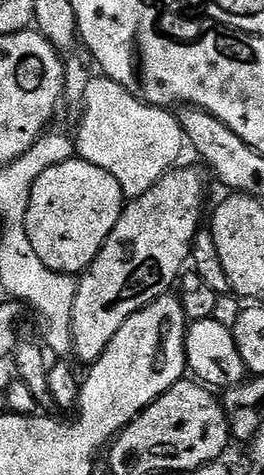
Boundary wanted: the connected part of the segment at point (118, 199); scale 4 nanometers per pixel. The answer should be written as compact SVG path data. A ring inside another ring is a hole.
M79 158L64 160L61 164L52 162L49 163L46 174L42 174L38 182L34 182L34 190L30 194L30 210L26 214L26 234L30 234L30 242L38 253L38 258L46 262L50 271L80 274L92 265L94 258L102 250L110 230L114 230L118 218L124 213L125 203L122 187L106 170Z

